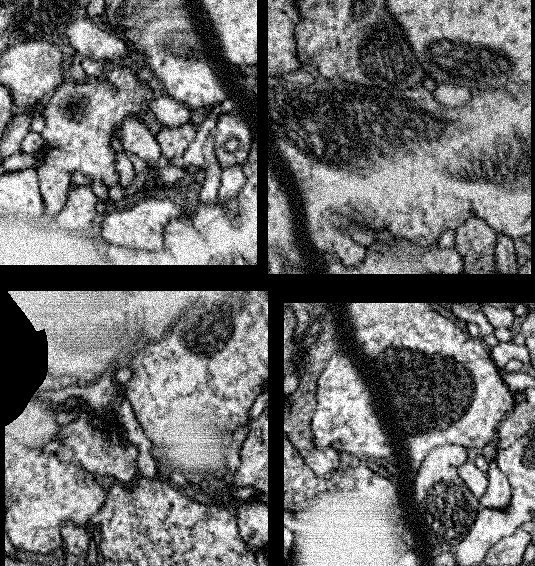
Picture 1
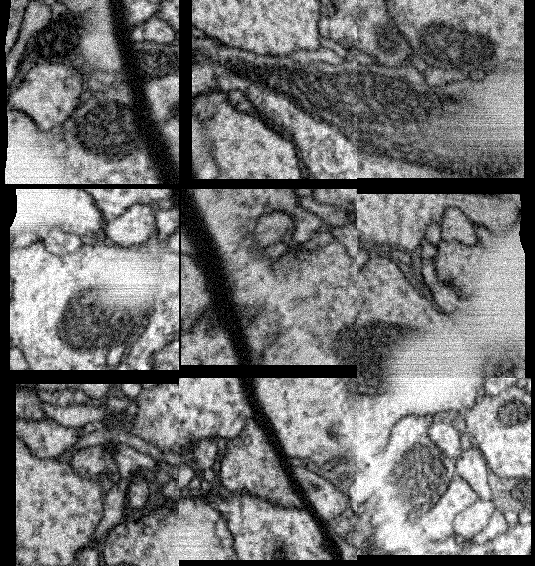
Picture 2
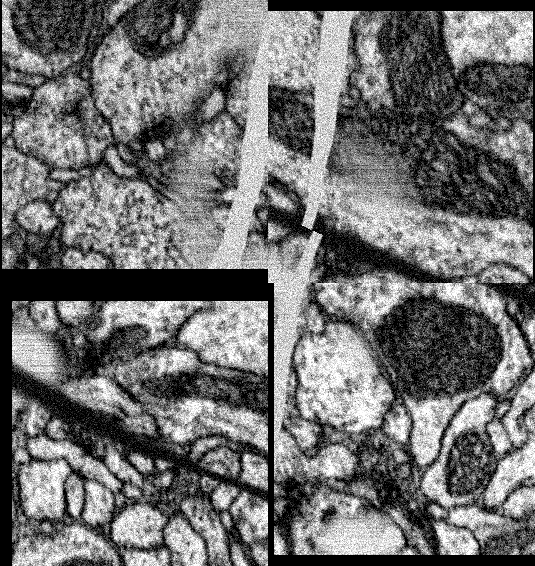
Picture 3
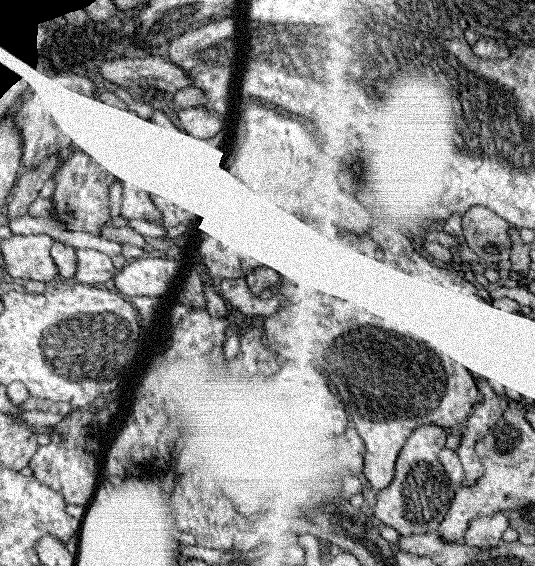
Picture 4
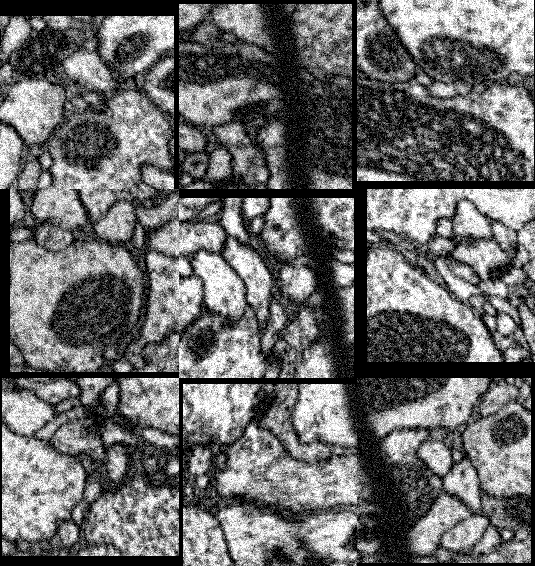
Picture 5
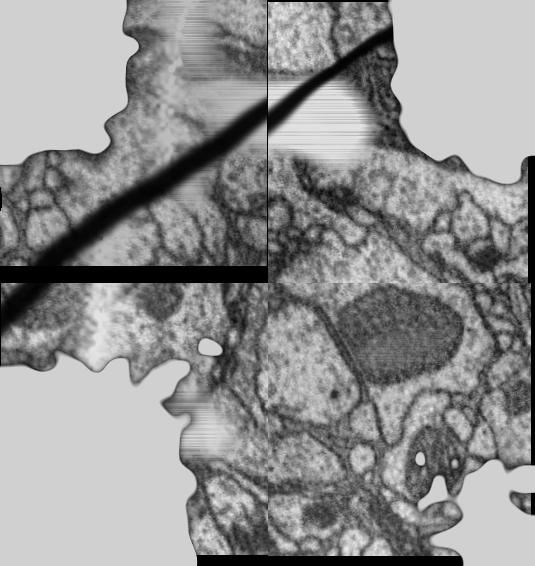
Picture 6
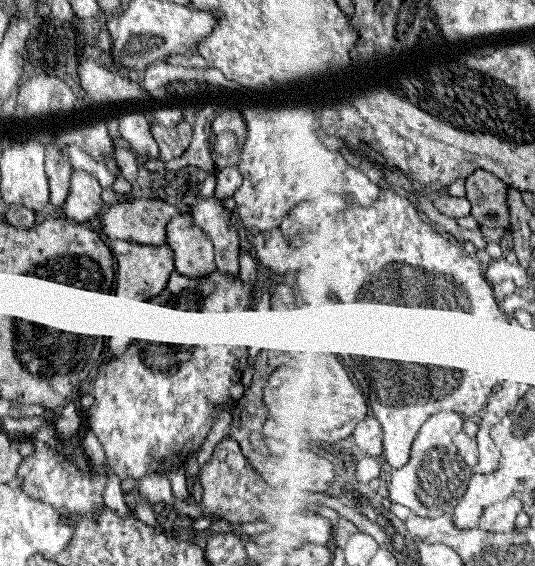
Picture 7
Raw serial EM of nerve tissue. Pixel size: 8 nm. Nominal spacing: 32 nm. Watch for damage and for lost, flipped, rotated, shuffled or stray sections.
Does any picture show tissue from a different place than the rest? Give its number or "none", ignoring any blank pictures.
none

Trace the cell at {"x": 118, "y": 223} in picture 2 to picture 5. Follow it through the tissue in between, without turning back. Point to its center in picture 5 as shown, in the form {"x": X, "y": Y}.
{"x": 117, "y": 227}

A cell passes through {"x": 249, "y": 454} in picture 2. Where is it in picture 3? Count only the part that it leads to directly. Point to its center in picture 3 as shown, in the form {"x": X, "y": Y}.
{"x": 221, "y": 148}

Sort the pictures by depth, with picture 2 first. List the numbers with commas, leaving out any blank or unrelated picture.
2, 5, 6, 1, 7, 4, 3

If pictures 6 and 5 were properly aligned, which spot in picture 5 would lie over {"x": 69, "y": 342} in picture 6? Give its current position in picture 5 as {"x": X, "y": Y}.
{"x": 112, "y": 356}

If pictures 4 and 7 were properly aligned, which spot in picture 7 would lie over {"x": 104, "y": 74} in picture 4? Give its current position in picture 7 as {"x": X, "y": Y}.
{"x": 87, "y": 84}

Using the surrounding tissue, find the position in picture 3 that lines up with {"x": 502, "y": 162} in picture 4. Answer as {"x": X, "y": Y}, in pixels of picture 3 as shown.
{"x": 513, "y": 221}

